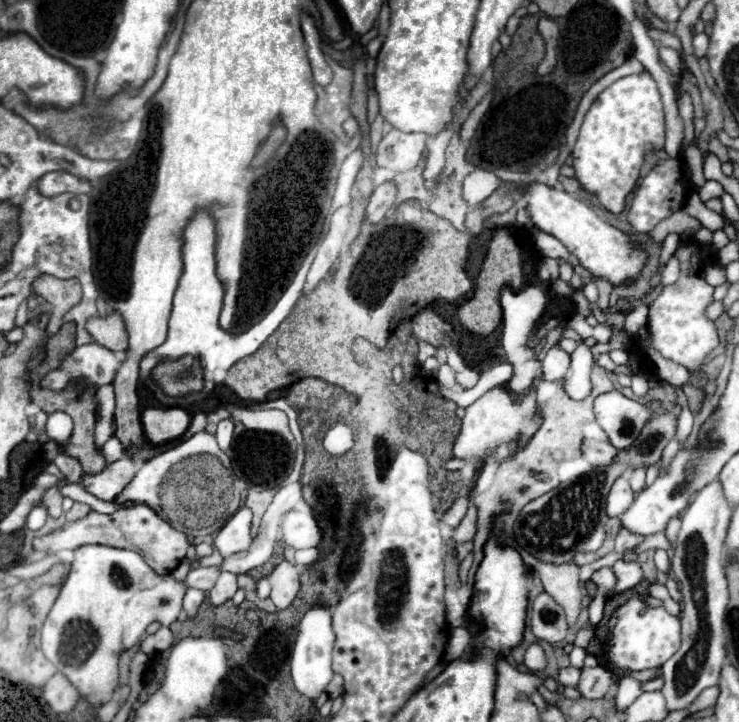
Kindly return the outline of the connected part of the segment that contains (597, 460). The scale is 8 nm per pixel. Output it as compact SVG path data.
M585 440L583 442L583 456L593 466L609 466L609 464L613 464L613 460L617 456L617 450L609 442Z

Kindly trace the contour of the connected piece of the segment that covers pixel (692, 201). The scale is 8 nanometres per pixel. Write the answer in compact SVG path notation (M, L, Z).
M693 193L690 196L685 208L689 216L697 218L703 226L709 224L709 222L721 222L721 220L723 220L721 214L717 214L717 212L706 208L705 204L699 199L697 193Z

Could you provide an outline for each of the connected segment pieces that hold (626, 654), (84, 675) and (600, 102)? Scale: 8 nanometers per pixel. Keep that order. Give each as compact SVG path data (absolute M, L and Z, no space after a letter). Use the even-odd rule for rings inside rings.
M637 592L631 594L631 598L625 604L621 604L613 616L617 618L617 622L607 636L607 656L611 664L621 672L657 668L665 664L681 646L679 616L671 616L665 608L647 606Z
M81 546L75 550L71 572L61 586L61 592L43 624L41 648L59 672L63 672L73 686L93 706L101 706L113 698L119 678L119 656L133 648L149 624L161 622L171 626L179 612L187 588L209 592L219 568L195 568L185 580L175 580L171 574L157 574L145 564L139 552L109 548L109 546Z
M647 70L625 76L601 92L581 124L579 138L571 152L575 178L585 192L597 196L607 212L621 214L625 210L627 196L637 186L645 154L659 152L663 146L665 114L657 82Z

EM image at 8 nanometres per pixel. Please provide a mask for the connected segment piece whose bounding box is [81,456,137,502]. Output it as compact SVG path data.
M123 456L121 460L117 460L115 464L107 466L103 472L95 474L95 476L81 476L83 478L83 486L87 492L91 492L93 496L113 502L123 490L125 484L129 484L129 480L133 480L137 472L137 466L131 458Z

